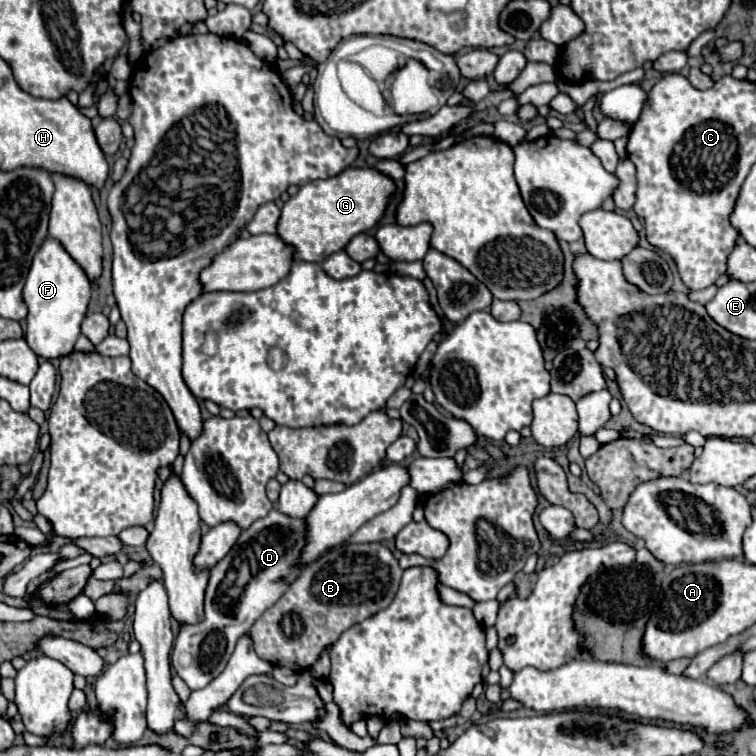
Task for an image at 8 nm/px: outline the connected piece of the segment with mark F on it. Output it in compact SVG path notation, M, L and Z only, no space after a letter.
M47 237L45 245L41 245L37 251L37 257L33 257L33 265L23 289L23 299L29 307L25 341L37 353L37 357L51 361L69 355L77 337L81 335L81 323L91 299L91 283L59 241Z

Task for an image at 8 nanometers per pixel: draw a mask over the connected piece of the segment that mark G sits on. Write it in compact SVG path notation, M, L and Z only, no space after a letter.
M347 167L335 177L311 181L285 203L277 235L295 247L295 259L323 263L331 253L345 249L357 233L381 221L395 189L395 181L373 167Z

